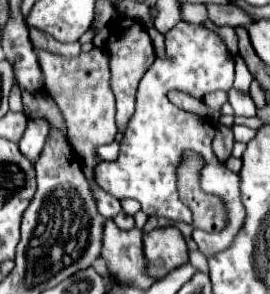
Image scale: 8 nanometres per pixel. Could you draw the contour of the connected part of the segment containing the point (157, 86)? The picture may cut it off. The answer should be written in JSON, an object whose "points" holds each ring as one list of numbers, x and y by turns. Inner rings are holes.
{"points":[[181,21,177,23,167,35,165,35,165,51,167,55,171,57,171,61,167,59,155,59,155,63,151,65,151,69,145,73,145,77,141,79,139,83,139,91,137,91,137,105,135,105,135,113,133,117,129,119,129,125,127,125,127,133,121,141,121,151,119,151,119,157,115,161,103,161,97,165,95,169,95,175,97,175,97,185,111,193,115,199,125,199,125,197,131,197,131,199,137,199,141,203,141,209,147,213,147,215,157,215,157,217,167,217,167,219,179,219,179,221,185,221,185,223,193,223,193,217,191,217,191,209,187,205,181,203,179,199,179,193,177,193,177,187,175,187,175,167,179,165,181,161,181,153,185,149,191,149,191,151,197,151,203,159,205,159,205,167,201,171,201,189,205,193,211,193,211,195,219,195,225,199,225,205,227,205,227,211,229,211,229,225,227,229,219,231,219,233,207,233,203,229,195,229,193,231,193,239,199,247,199,251,205,255,205,257,211,257,213,253,219,253,221,249,227,249,231,243,233,243,233,237,239,233,241,225,243,225,243,219,245,219,245,207,241,205,241,193,239,193,239,185,241,185,241,177,239,173,233,173,229,171,213,153,211,149,211,141,215,137,215,127,211,123,207,123,203,117,197,117,193,113,187,113,179,107,175,107,169,99,167,99,167,91,169,89,176,89,186,92,193,97,203,97,205,93,211,93,211,91,229,91,233,87,233,57,229,55,225,43,213,33,209,31,207,27,203,25,193,25,193,23,187,23,187,21]]}

